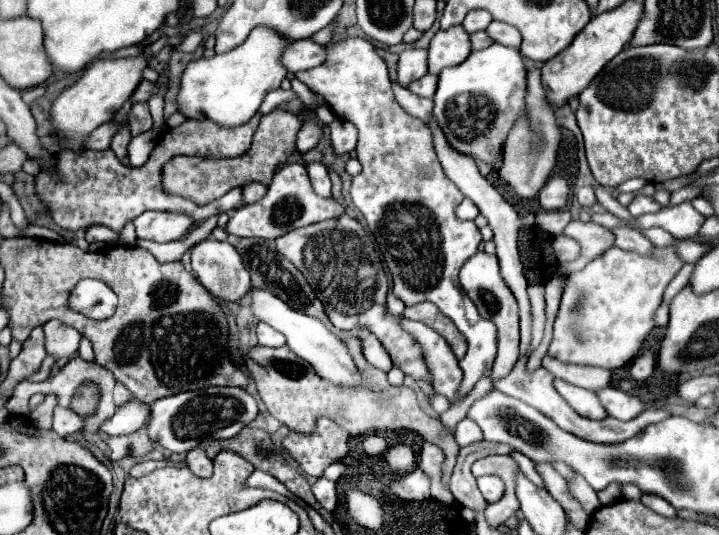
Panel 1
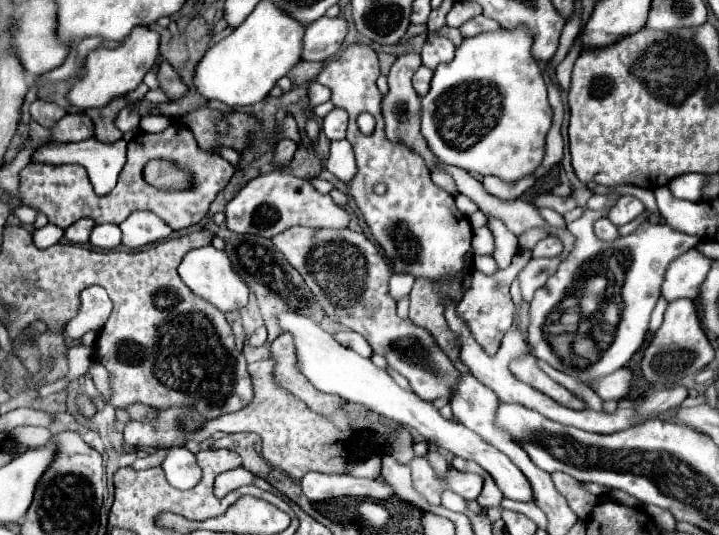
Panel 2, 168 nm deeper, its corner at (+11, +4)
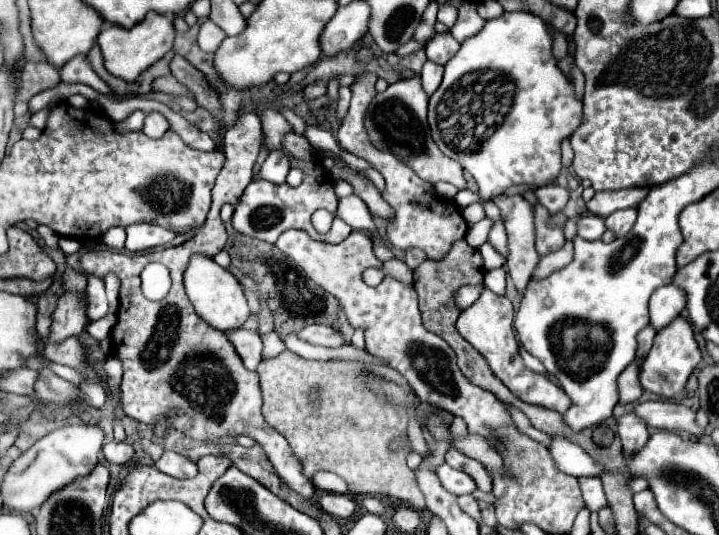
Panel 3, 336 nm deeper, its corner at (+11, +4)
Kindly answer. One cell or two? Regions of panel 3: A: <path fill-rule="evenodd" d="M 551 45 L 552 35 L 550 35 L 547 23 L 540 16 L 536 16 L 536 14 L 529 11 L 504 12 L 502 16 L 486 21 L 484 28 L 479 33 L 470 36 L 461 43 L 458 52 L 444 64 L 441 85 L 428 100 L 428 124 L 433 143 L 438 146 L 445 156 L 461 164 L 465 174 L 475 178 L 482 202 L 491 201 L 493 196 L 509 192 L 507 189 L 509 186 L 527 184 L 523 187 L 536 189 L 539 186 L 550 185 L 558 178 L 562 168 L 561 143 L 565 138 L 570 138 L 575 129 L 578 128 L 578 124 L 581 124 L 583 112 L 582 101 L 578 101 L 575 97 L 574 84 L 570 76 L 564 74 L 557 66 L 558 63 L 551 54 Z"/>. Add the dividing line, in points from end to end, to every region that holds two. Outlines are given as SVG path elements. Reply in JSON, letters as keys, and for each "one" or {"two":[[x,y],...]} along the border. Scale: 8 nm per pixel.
{"A":"one"}

